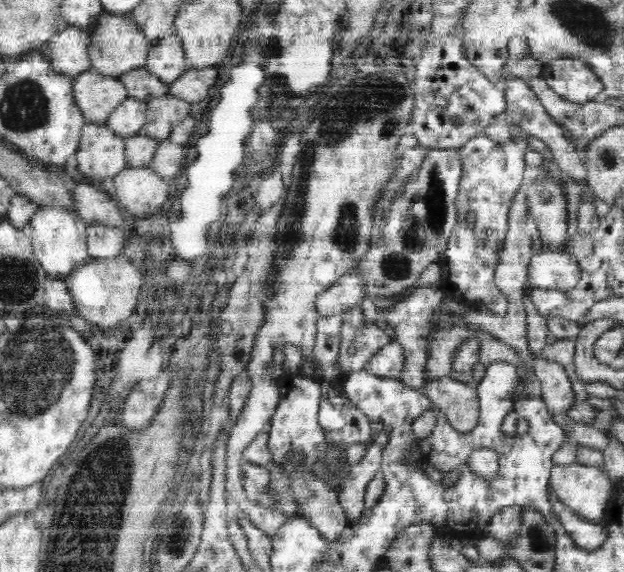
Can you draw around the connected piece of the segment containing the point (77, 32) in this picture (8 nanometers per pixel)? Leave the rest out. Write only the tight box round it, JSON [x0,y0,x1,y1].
[48,24,91,78]

